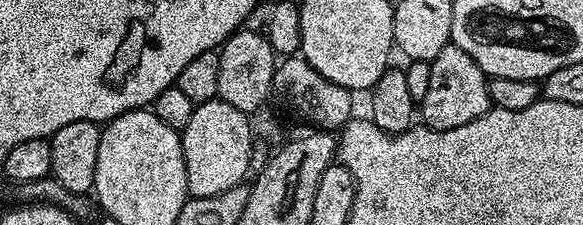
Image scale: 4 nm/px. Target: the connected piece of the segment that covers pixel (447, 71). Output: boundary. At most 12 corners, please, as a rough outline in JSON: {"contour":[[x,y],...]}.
{"contour":[[460,47],[430,62],[420,103],[427,129],[448,131],[492,108],[488,78]]}

